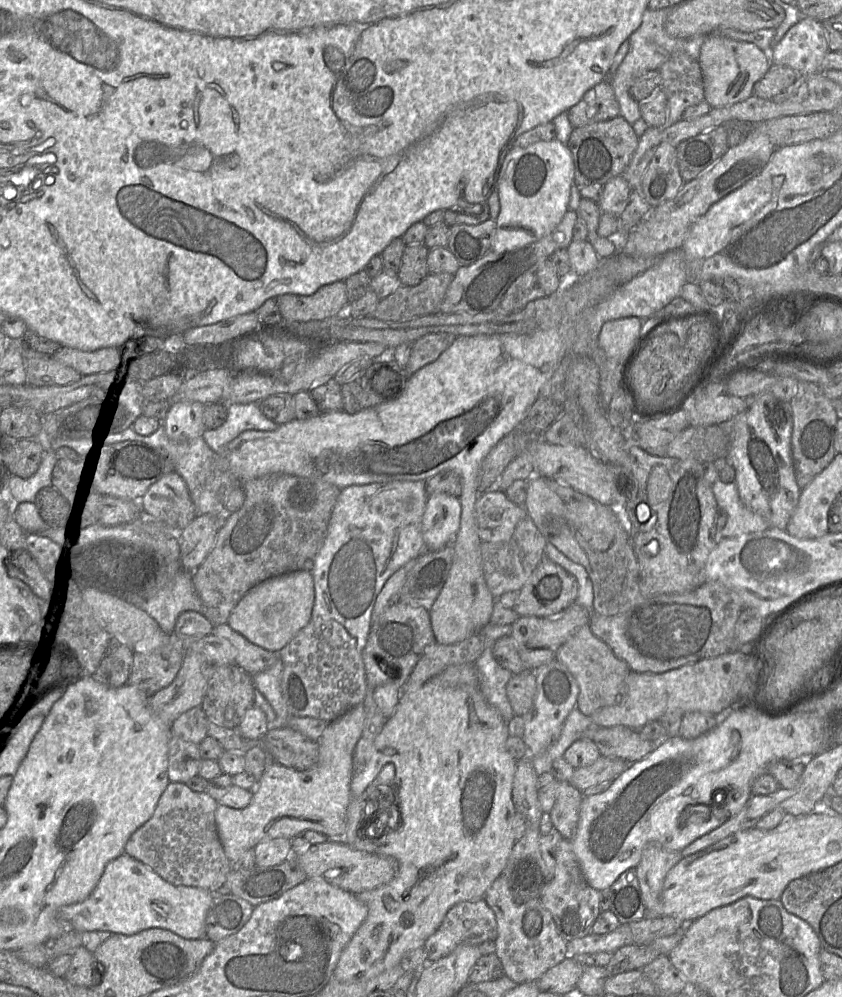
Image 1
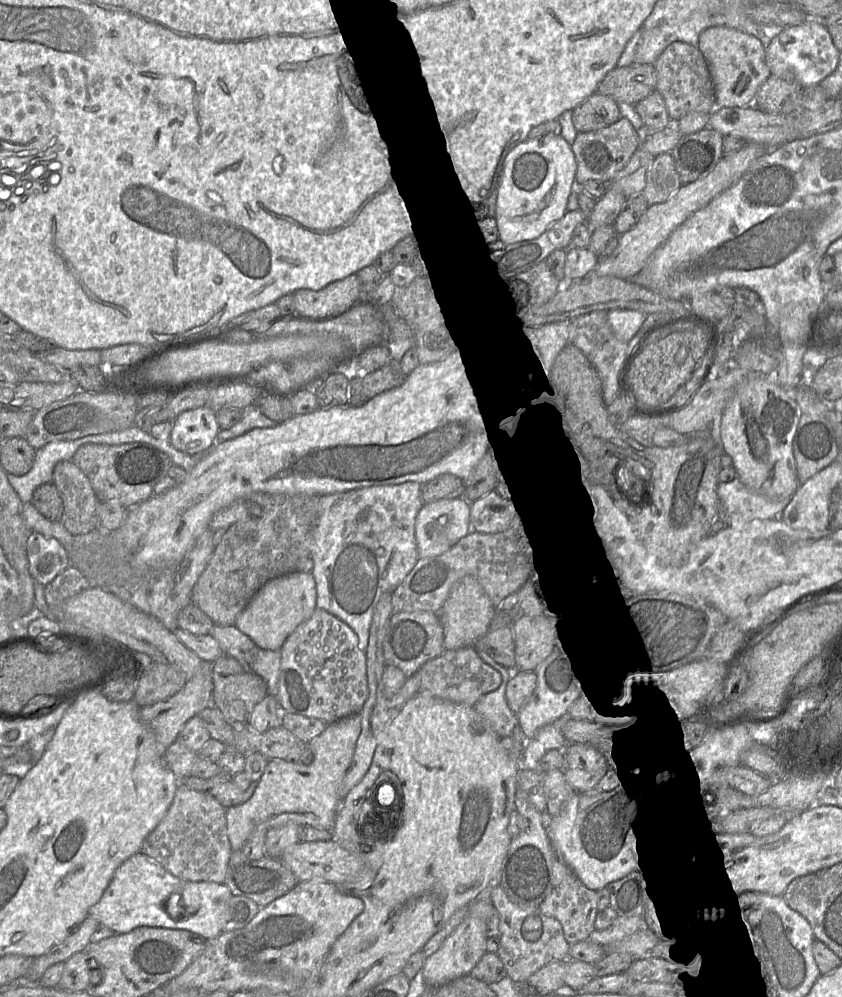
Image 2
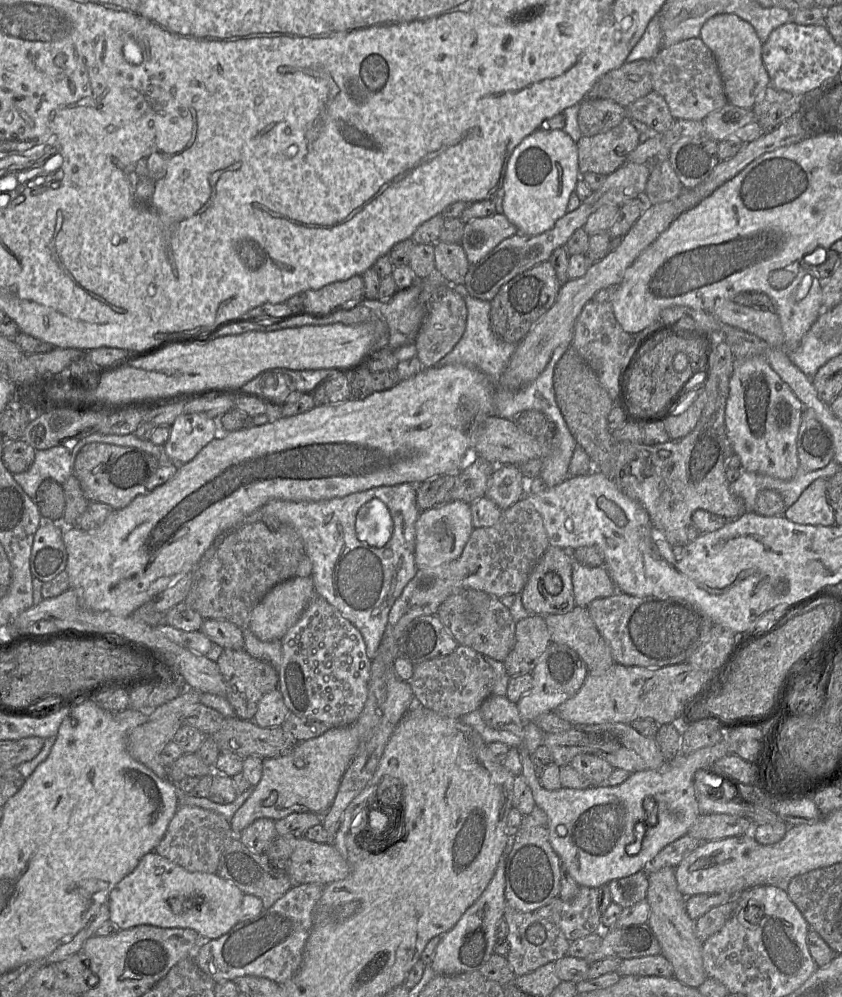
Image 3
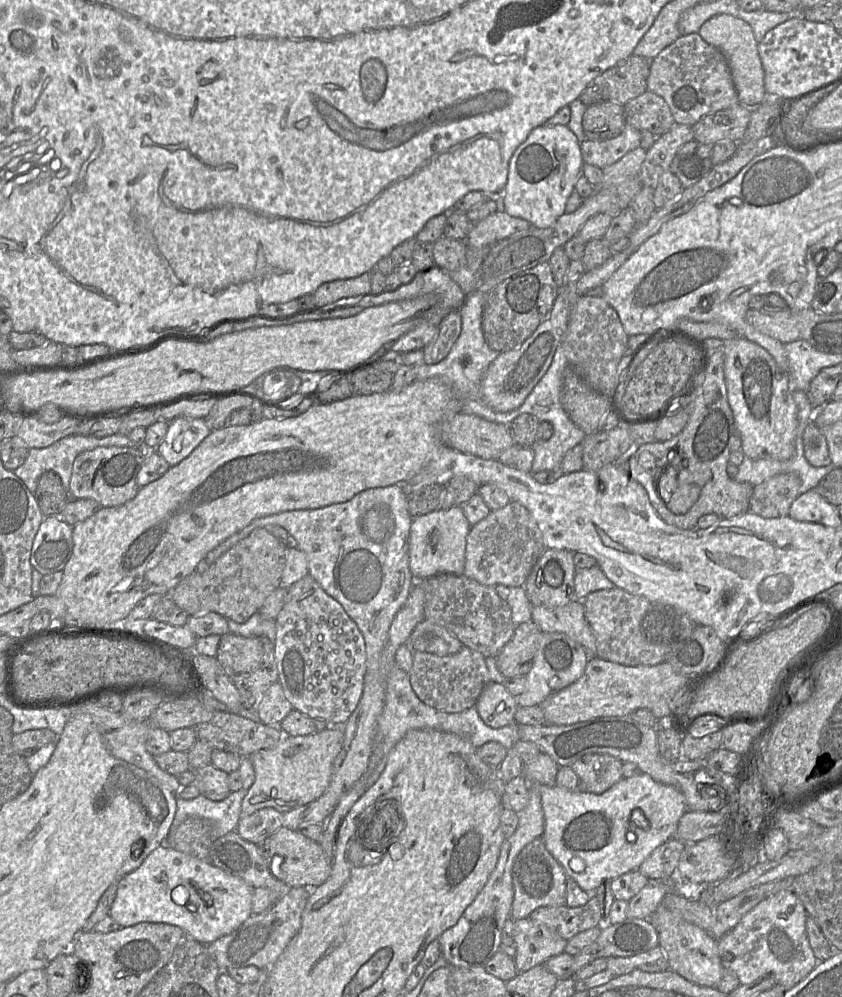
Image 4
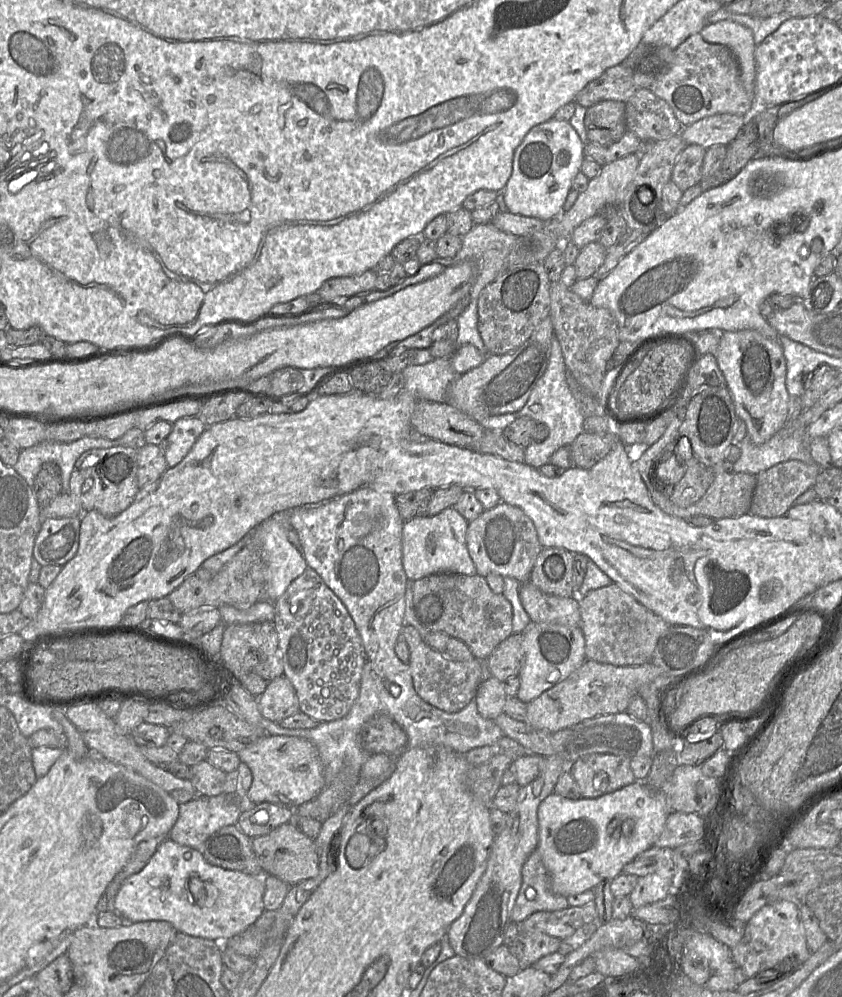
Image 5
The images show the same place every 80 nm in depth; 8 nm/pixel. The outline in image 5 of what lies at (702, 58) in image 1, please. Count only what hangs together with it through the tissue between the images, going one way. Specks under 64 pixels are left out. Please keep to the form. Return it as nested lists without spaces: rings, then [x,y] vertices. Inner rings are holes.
[[[720,20],[704,26],[700,34],[706,42],[722,44],[732,51],[739,65],[741,83],[746,93],[754,96],[757,45],[752,30],[734,21]]]

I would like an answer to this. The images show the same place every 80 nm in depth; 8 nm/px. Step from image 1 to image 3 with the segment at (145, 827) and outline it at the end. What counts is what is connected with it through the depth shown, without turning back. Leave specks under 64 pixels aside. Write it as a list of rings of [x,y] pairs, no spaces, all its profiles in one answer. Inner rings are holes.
[[[180,805],[154,852],[190,872],[217,873],[224,848],[233,839],[229,822],[213,811]]]

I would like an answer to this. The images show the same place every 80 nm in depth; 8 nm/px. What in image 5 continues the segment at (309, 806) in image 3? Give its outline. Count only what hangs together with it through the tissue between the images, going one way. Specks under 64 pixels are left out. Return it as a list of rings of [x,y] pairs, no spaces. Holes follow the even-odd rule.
[[[265,735],[237,754],[252,772],[252,784],[245,797],[253,804],[269,802],[295,809],[315,798],[325,786],[324,767],[318,750],[304,738]]]

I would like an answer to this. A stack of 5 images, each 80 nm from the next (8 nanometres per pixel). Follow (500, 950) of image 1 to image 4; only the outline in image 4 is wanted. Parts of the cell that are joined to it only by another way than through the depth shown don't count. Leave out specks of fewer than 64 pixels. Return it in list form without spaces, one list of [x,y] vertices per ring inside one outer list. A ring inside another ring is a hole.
[[[529,917],[514,921],[512,937],[517,946],[514,961],[518,972],[525,972],[537,965],[543,965],[549,958],[563,953],[567,945],[567,940],[557,932]]]

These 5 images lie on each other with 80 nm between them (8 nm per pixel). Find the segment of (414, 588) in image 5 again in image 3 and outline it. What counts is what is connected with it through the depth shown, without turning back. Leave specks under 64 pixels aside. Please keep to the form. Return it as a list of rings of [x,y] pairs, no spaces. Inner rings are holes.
[[[463,590],[449,596],[439,607],[436,616],[449,633],[461,646],[470,647],[483,656],[498,662],[504,662],[515,644],[515,626],[510,610],[500,600],[490,594],[478,590]],[[476,611],[480,620],[470,624],[464,618],[464,612]]]

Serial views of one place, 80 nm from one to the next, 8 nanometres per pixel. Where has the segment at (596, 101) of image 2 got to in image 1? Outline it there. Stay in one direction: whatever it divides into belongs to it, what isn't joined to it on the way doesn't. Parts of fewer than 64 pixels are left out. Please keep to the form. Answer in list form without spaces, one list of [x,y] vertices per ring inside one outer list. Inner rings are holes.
[[[608,80],[589,89],[581,100],[567,110],[573,128],[587,126],[619,116],[619,103]]]

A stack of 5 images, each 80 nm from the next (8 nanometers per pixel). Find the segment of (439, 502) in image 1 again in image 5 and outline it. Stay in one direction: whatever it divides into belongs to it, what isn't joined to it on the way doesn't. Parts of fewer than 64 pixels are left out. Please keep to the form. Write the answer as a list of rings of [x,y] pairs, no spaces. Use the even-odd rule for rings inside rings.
[[[448,507],[436,515],[419,515],[405,521],[402,529],[402,563],[409,581],[439,573],[476,575],[476,567],[466,545],[468,523],[454,507]]]

